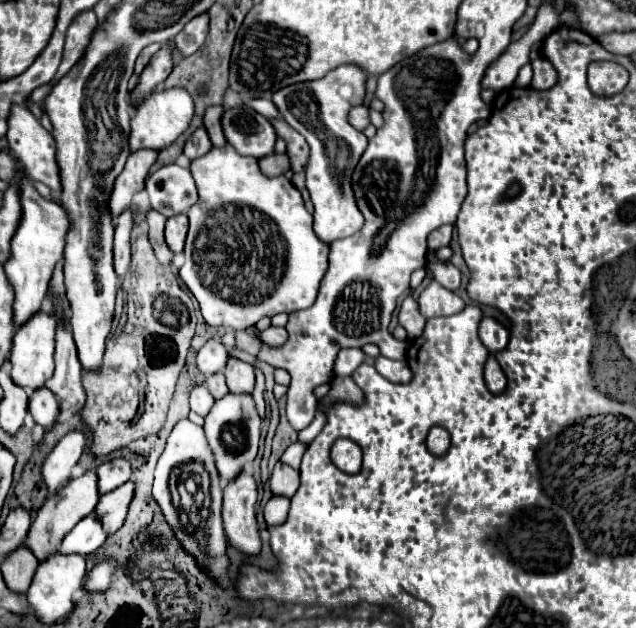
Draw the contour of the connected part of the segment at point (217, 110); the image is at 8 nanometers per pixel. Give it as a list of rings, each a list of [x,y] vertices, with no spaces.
[[[210,106],[204,114],[204,128],[212,140],[214,146],[224,146],[226,138],[222,134],[222,126],[220,126],[220,116],[222,116],[222,106]]]

